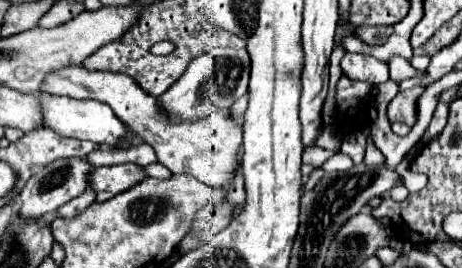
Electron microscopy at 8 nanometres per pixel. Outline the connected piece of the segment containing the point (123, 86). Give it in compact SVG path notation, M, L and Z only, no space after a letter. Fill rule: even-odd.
M67 65L49 73L47 79L43 79L39 91L107 103L113 113L123 123L127 123L127 127L137 137L141 137L141 141L149 143L155 149L159 163L163 163L171 173L191 175L215 191L227 187L239 169L243 127L231 117L229 109L215 109L197 121L171 121L171 117L159 107L157 97L145 93L129 75L113 71L89 71L83 65Z

